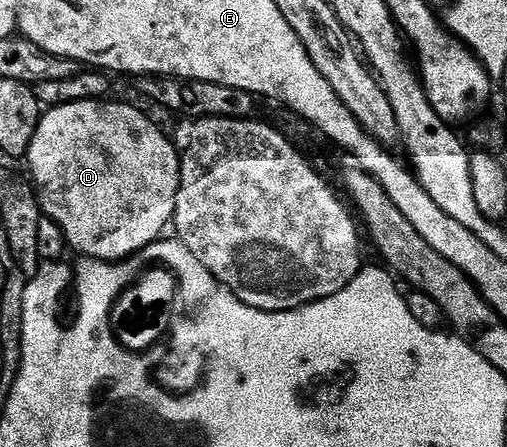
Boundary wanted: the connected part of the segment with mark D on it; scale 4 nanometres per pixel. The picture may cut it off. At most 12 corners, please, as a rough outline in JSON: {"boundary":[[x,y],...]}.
{"boundary":[[119,101],[40,116],[25,164],[83,259],[175,220],[180,150]]}

